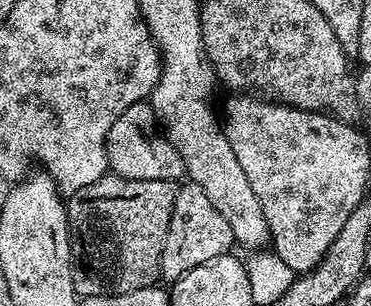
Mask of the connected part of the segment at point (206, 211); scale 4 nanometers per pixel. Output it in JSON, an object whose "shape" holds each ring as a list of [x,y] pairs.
{"shape":[[[183,183],[176,194],[172,218],[168,222],[168,234],[164,238],[161,279],[167,282],[176,281],[188,274],[188,270],[196,270],[196,266],[212,262],[212,258],[225,256],[234,247],[232,229],[220,215],[220,210],[212,206],[208,194],[204,194],[204,190],[196,183]]]}

